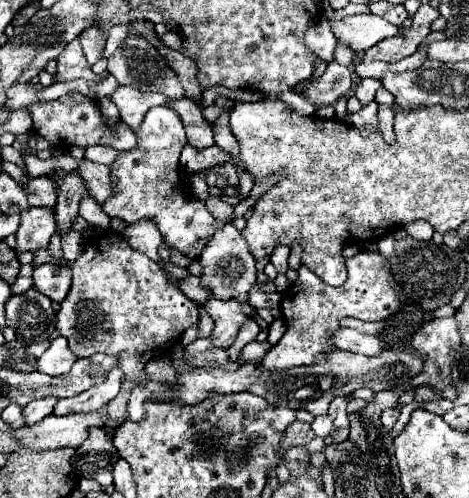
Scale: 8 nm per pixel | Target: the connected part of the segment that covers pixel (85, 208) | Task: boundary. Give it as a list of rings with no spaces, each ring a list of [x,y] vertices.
[[[90,195],[81,201],[79,215],[90,225],[95,226],[98,229],[106,230],[110,227],[110,217],[105,214],[102,207],[99,206],[95,199]]]

